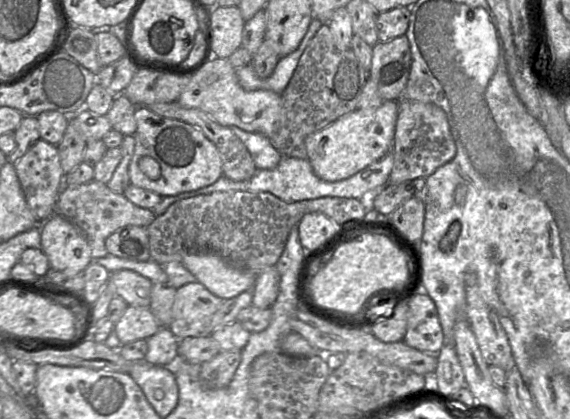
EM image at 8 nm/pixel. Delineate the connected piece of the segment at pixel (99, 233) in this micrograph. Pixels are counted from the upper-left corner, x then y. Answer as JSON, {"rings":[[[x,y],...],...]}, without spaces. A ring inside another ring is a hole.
{"rings":[[[95,179],[85,184],[63,187],[55,206],[55,214],[71,221],[83,233],[91,248],[92,261],[109,254],[105,246],[109,235],[129,225],[147,227],[156,218],[151,209],[133,204],[123,194],[113,192],[106,184]]]}

